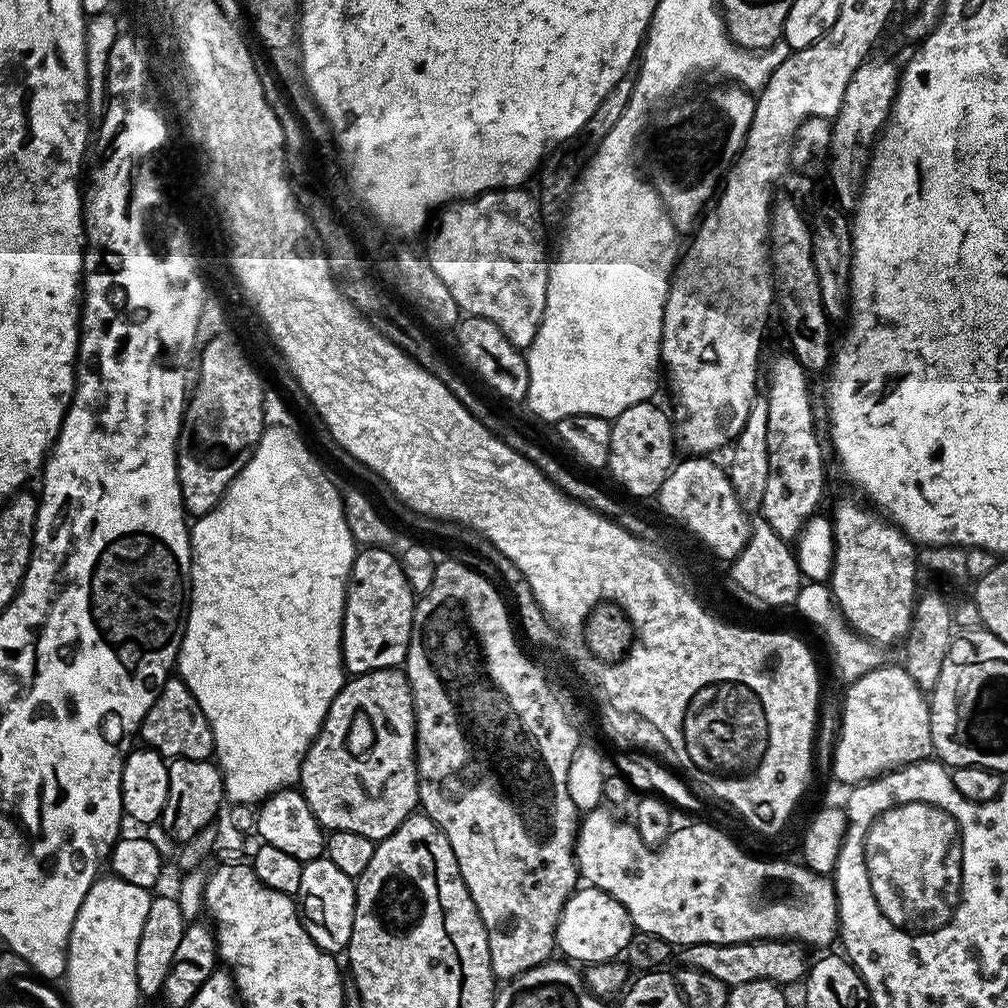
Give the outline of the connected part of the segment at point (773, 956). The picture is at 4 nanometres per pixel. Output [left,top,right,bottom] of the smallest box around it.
[679,940,806,989]

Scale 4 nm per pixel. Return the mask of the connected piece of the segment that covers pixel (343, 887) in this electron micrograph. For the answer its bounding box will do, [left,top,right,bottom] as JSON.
[298,858,356,954]

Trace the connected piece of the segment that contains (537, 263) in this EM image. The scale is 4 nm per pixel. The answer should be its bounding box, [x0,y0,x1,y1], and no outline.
[426,188,549,350]

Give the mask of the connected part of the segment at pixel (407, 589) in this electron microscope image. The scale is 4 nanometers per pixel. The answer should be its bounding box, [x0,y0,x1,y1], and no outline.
[342,546,417,676]

